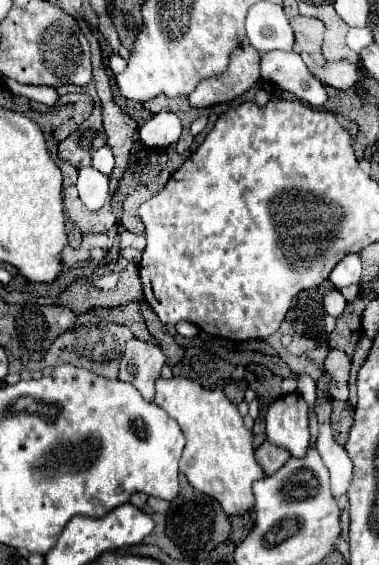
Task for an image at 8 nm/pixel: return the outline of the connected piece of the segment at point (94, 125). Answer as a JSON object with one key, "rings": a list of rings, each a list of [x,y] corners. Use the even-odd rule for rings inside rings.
{"rings":[[[100,104],[94,106],[90,118],[86,118],[76,132],[58,144],[60,160],[70,162],[76,168],[90,166],[90,156],[96,148],[104,146],[104,128],[100,122]]]}

